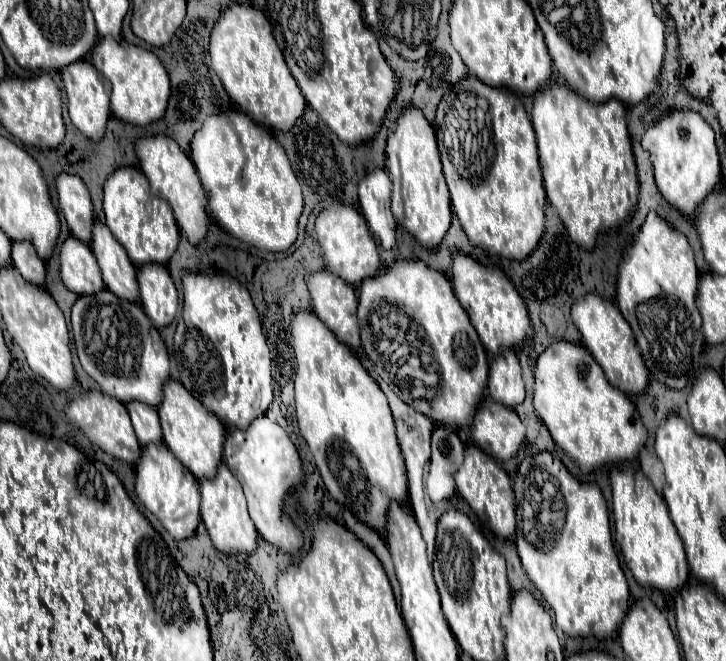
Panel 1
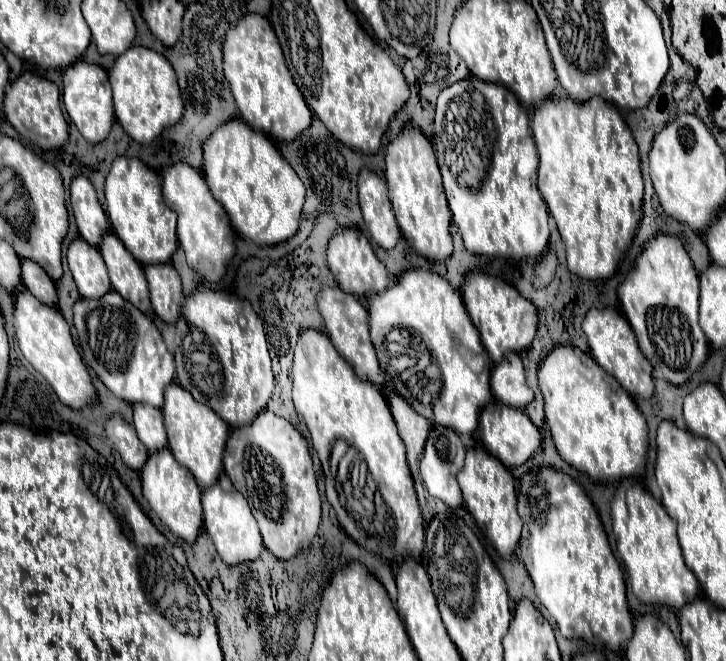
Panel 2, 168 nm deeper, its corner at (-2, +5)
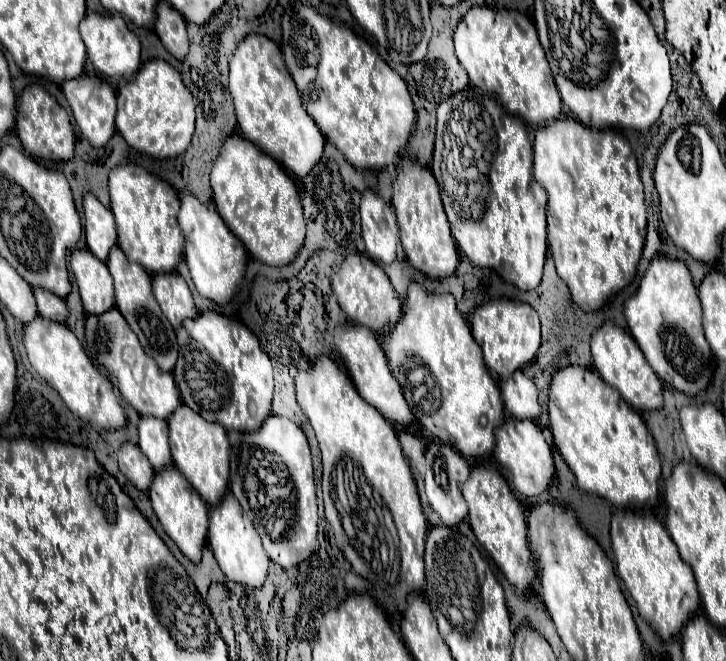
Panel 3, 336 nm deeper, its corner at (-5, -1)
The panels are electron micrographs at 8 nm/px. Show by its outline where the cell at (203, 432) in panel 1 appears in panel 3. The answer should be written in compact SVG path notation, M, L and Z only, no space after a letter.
M181 404L167 420L167 424L173 464L193 484L193 488L197 488L199 496L207 504L219 504L229 490L229 440L225 428L221 428L221 424L203 420L187 404Z

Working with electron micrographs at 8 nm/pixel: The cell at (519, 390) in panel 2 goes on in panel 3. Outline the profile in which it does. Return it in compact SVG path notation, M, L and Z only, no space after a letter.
M521 370L513 372L511 378L507 378L501 384L503 404L511 418L515 420L537 420L541 414L539 404L539 392L531 378L527 378Z

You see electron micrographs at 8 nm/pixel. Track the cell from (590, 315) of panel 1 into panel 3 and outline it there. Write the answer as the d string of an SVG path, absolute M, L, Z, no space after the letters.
M605 322L591 338L591 354L599 376L613 386L631 408L643 412L659 410L663 406L663 384L659 376L653 372L653 368L649 368L649 362L637 348L637 342L623 328L615 326L613 322Z

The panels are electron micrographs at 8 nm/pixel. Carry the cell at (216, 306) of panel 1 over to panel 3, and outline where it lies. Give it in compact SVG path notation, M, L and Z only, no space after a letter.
M209 310L193 320L185 320L177 330L177 342L179 360L173 378L183 402L225 430L255 432L271 414L273 398L273 366L255 334L241 322Z

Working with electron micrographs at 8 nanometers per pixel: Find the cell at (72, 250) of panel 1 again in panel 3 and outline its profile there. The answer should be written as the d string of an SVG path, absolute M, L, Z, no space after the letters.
M75 250L71 254L71 268L87 314L103 314L113 308L113 280L101 260L89 250Z

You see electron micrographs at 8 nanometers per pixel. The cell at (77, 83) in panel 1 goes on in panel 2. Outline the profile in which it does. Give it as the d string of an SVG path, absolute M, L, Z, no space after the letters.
M84 60L70 66L64 72L62 100L64 100L64 108L70 116L70 120L78 126L80 134L88 142L96 144L108 136L110 126L114 122L114 110L112 110L112 92L110 92L110 84L108 84L108 74L102 66L96 66L96 64L84 62Z

